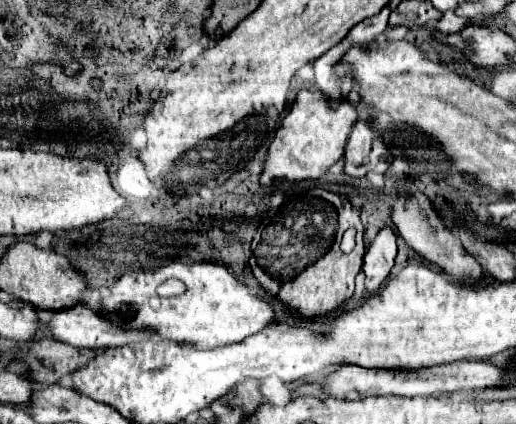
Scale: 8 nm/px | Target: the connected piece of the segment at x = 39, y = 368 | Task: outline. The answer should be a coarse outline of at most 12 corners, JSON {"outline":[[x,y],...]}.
{"outline":[[52,337],[32,343],[22,359],[32,379],[54,385],[94,357],[92,349]]}

